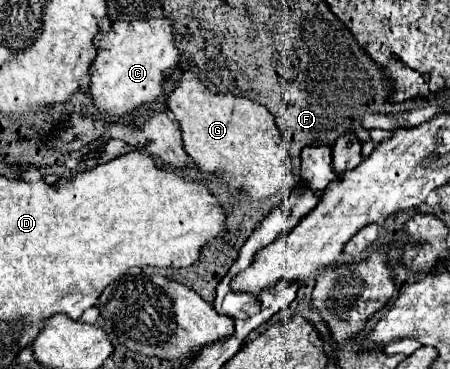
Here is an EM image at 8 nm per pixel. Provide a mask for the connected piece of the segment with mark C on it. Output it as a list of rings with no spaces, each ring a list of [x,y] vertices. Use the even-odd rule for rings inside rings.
[[[146,19],[146,21],[116,21],[108,33],[98,33],[94,39],[96,59],[92,61],[94,73],[90,75],[90,95],[94,107],[112,117],[112,119],[126,119],[134,121],[134,113],[144,107],[146,103],[154,103],[164,97],[164,81],[172,75],[178,65],[178,51],[174,45],[172,23],[168,19]]]

